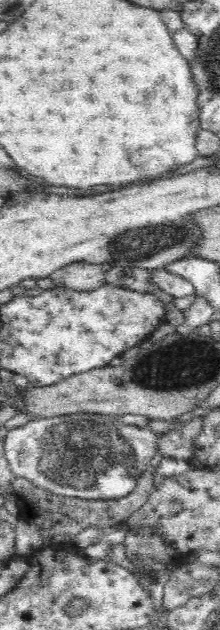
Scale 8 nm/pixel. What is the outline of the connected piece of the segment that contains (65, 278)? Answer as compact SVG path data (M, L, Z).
M75 262L48 275L55 286L65 286L75 291L89 291L106 282L106 271L101 264Z

